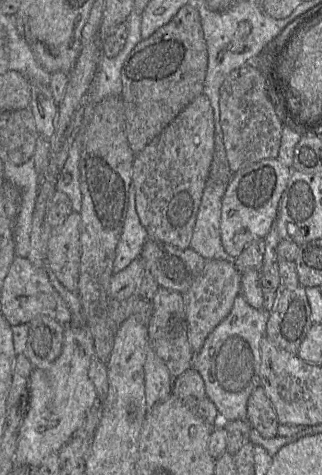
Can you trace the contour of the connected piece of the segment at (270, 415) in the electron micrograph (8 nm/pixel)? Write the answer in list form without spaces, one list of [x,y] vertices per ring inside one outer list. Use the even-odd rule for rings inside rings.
[[[256,386],[247,401],[247,420],[264,438],[278,435],[279,421],[262,386]]]

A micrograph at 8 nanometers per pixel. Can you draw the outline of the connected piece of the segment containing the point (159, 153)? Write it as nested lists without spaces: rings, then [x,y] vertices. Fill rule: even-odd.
[[[203,93],[135,155],[132,183],[136,209],[149,238],[180,249],[190,248],[193,229],[214,155],[213,109]]]

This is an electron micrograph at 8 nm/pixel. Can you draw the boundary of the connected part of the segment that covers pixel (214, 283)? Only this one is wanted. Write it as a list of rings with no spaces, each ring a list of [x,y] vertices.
[[[206,260],[201,275],[183,293],[188,341],[194,354],[201,350],[208,335],[231,312],[235,298],[241,294],[241,275],[233,261]]]

